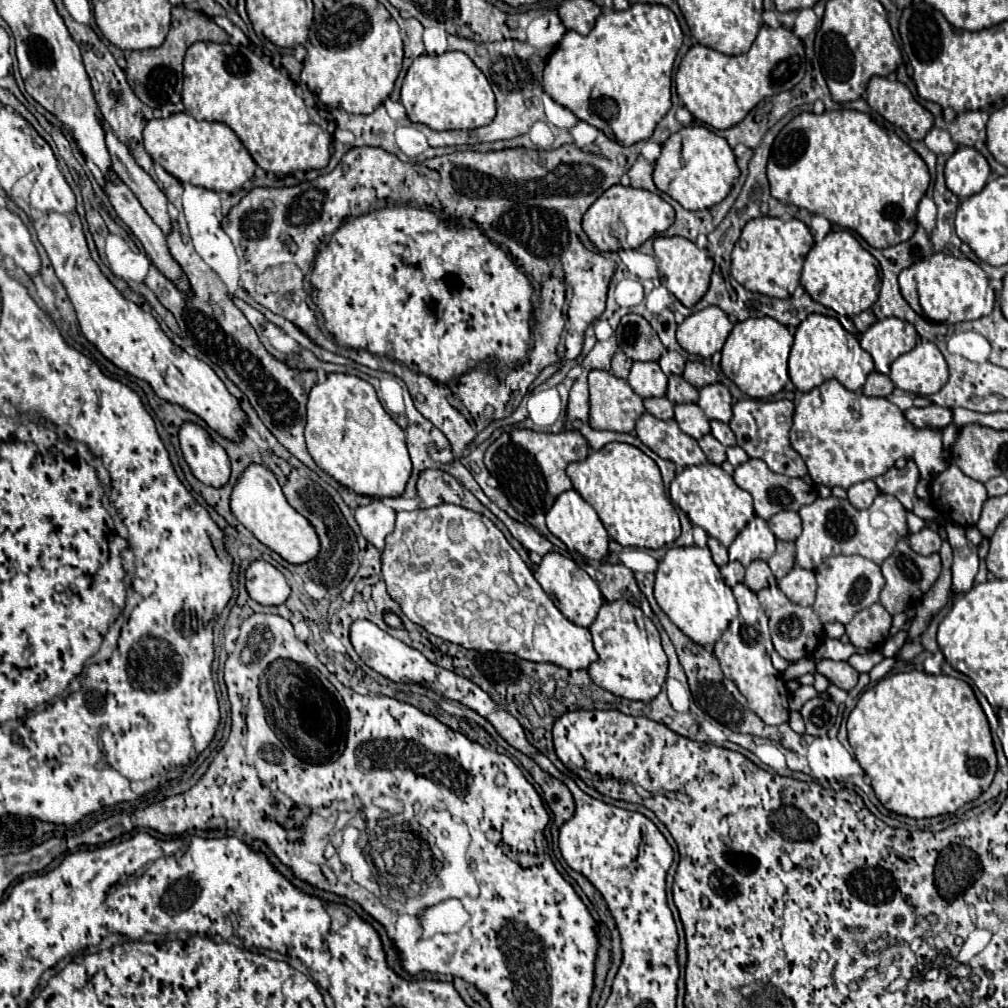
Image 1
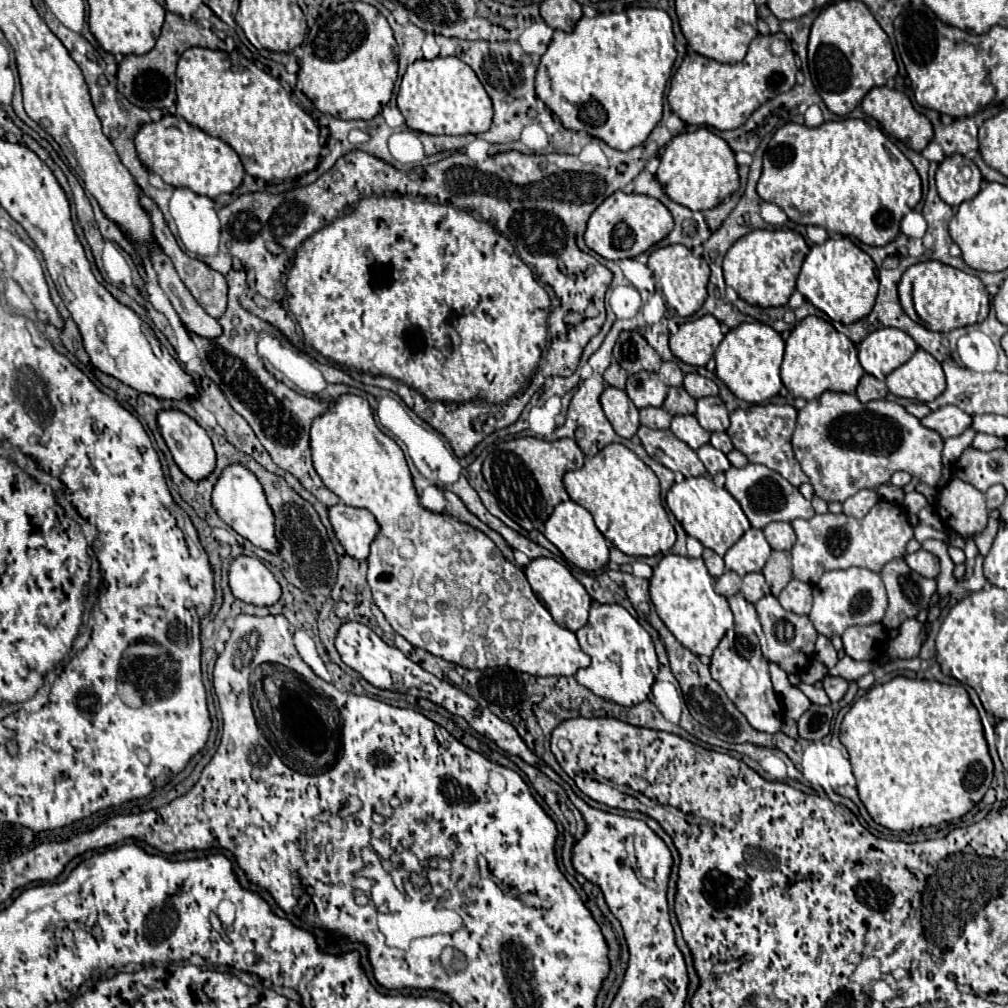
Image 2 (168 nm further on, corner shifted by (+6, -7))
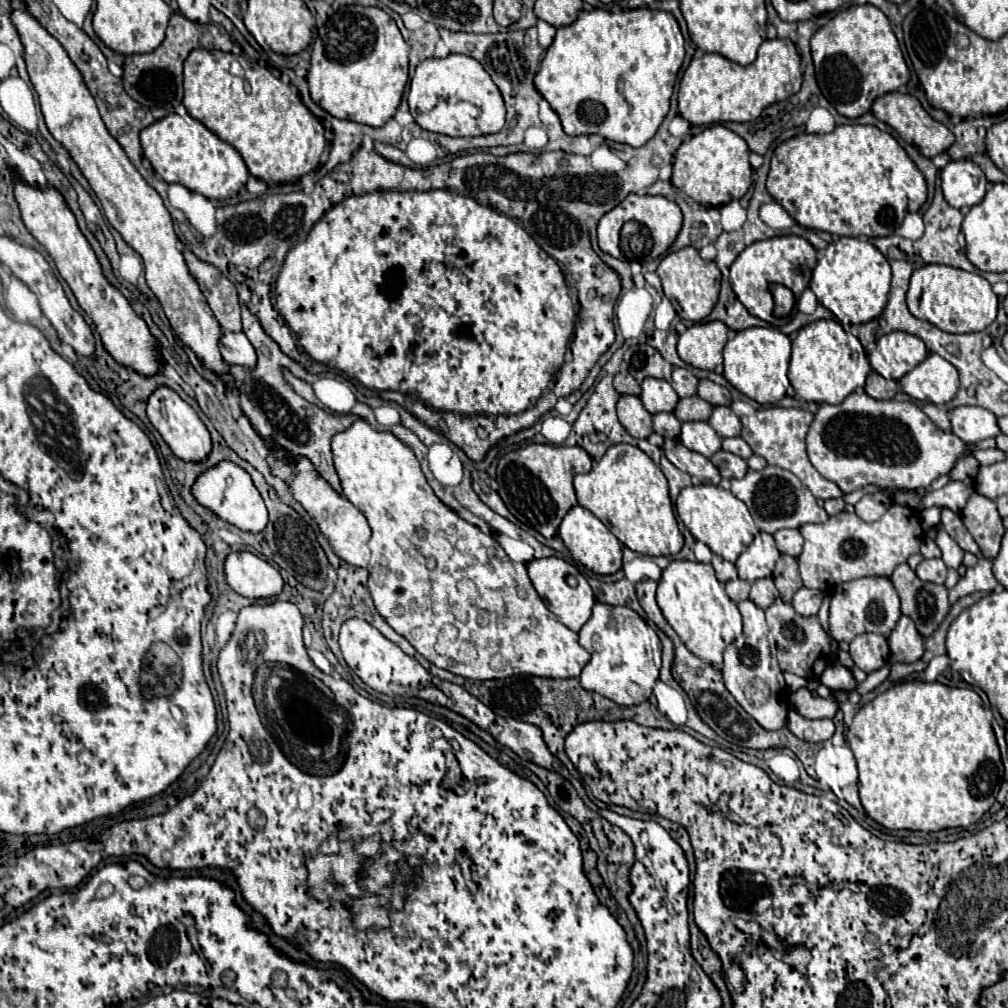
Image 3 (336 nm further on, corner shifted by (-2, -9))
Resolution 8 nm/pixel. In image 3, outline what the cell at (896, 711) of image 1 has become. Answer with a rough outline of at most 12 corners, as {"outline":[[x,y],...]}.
{"outline":[[903,680],[847,740],[885,828],[975,824],[1003,764],[973,688]]}

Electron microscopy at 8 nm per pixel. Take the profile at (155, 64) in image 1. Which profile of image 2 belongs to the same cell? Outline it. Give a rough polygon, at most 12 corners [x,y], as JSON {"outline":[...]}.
{"outline":[[167,12],[147,54],[119,62],[117,90],[135,106],[175,104],[175,66],[191,46],[225,50]]}

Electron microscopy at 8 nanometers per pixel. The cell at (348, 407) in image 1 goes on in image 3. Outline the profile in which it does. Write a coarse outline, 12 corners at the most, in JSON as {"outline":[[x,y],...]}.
{"outline":[[333,436],[375,608],[473,680],[589,662],[409,446]]}

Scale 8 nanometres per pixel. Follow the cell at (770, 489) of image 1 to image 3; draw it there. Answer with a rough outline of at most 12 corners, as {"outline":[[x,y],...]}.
{"outline":[[779,466],[731,480],[757,528],[829,518],[809,488]]}

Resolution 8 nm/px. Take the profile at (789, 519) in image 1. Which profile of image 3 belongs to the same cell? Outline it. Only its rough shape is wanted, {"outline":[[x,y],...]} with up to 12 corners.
{"outline":[[799,530],[773,534],[781,554],[799,556],[803,536]]}

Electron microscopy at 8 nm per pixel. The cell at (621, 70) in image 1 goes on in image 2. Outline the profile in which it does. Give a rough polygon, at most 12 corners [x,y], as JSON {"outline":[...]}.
{"outline":[[659,8],[555,30],[536,95],[615,150],[661,120],[677,58]]}

